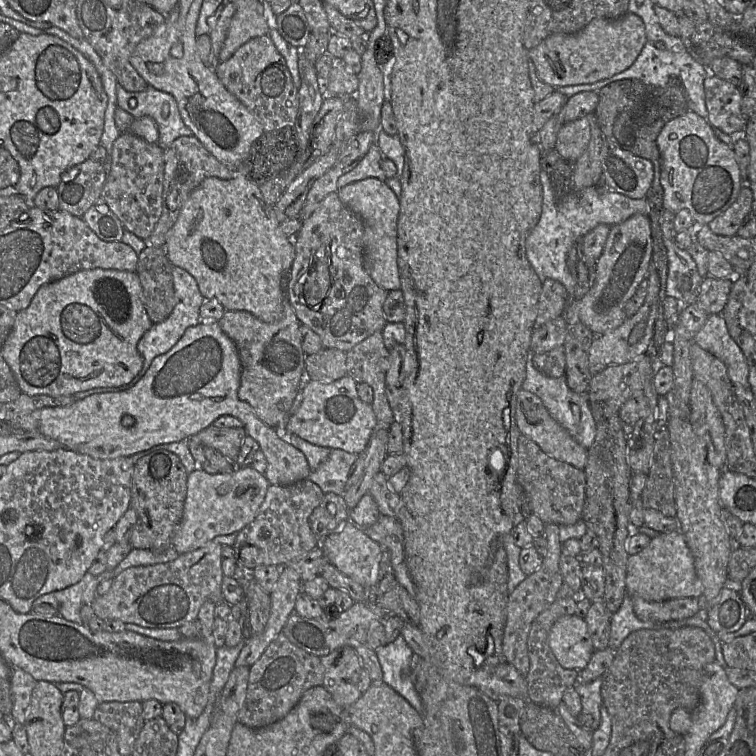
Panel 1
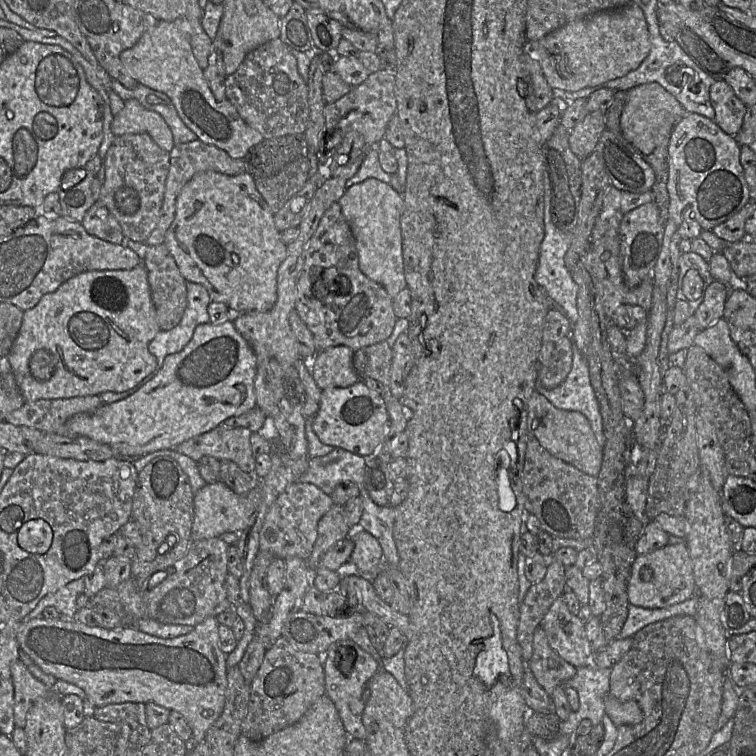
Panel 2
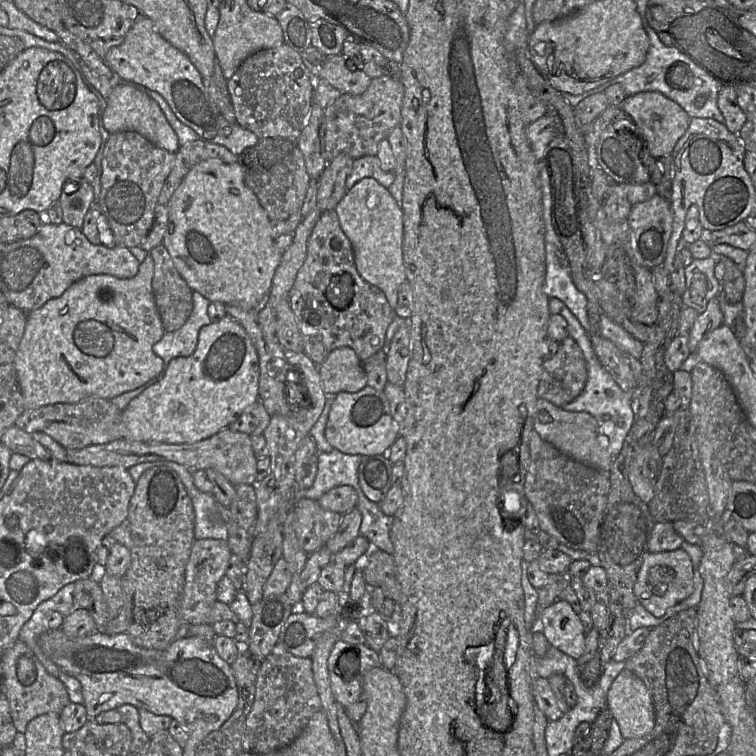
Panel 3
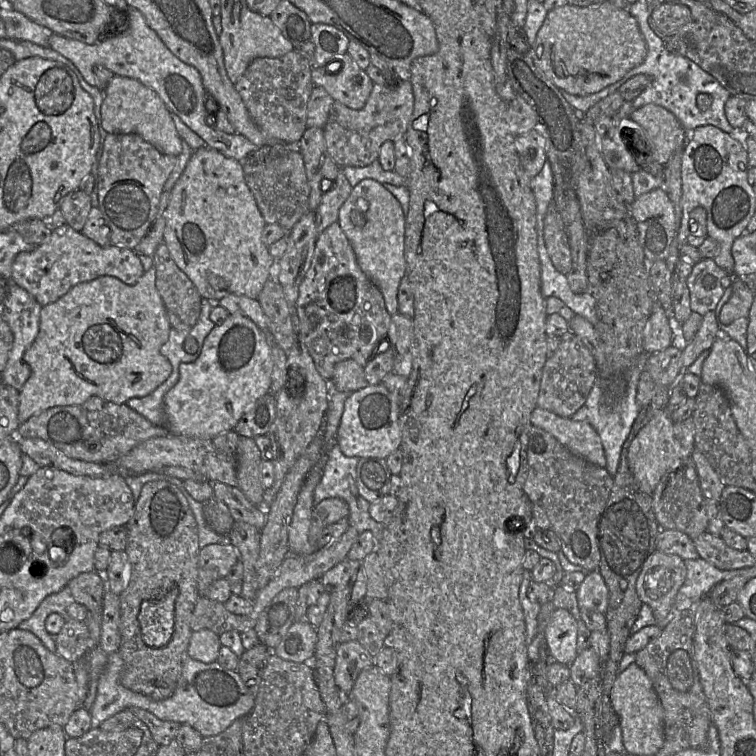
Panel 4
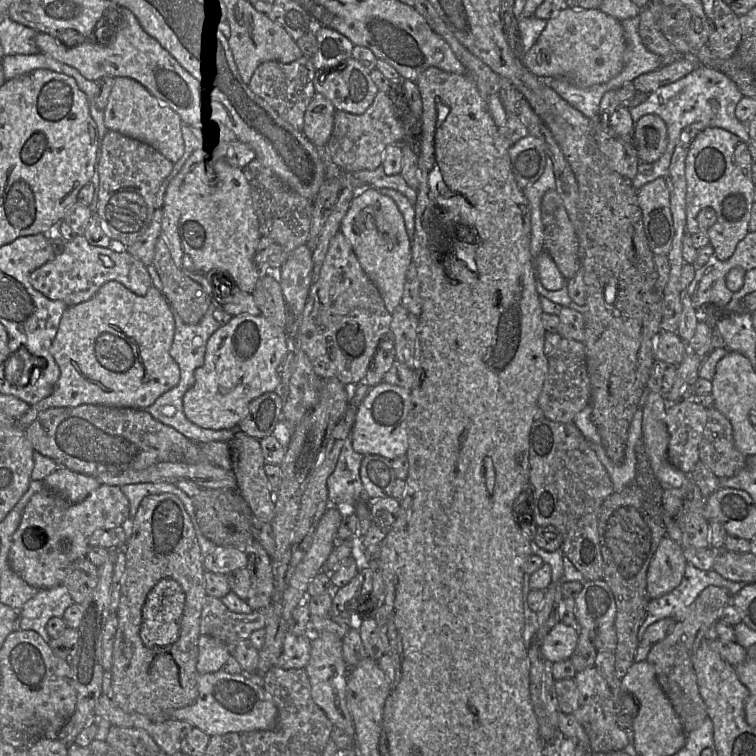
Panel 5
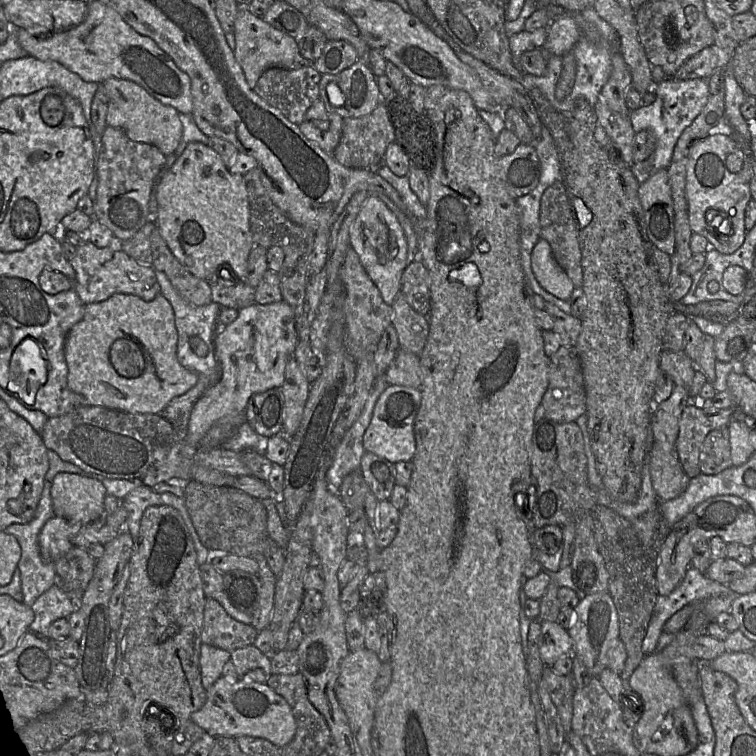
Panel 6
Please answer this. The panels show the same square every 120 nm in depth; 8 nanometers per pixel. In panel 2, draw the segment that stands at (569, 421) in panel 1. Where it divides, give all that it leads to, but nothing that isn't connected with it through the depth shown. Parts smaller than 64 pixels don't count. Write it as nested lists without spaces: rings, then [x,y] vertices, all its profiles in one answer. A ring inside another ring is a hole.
[[[573,346],[572,367],[565,380],[558,386],[547,389],[539,384],[537,376],[535,391],[558,409],[582,413],[589,421],[597,442],[604,446],[602,418],[590,383],[587,359],[576,347]]]

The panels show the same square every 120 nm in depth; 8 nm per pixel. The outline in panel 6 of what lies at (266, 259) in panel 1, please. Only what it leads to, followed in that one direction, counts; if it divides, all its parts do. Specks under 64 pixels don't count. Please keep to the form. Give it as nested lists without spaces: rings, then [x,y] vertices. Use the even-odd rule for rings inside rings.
[[[201,142],[188,143],[185,150],[179,157],[176,157],[176,153],[177,150],[174,153],[166,156],[166,164],[162,171],[159,173],[159,175],[156,177],[156,185],[158,185],[158,213],[157,217],[152,217],[152,219],[155,220],[156,226],[159,228],[160,234],[162,235],[173,255],[181,263],[181,265],[183,265],[186,270],[192,273],[194,276],[203,280],[207,280],[209,283],[216,283],[216,276],[220,277],[220,274],[217,275],[218,270],[223,269],[227,270],[227,272],[230,273],[226,267],[223,267],[224,265],[229,265],[239,280],[246,281],[248,275],[248,257],[252,248],[254,247],[254,242],[250,229],[250,206],[248,200],[248,193],[243,175],[231,173],[224,161],[222,160],[221,156],[209,145],[205,145]]]

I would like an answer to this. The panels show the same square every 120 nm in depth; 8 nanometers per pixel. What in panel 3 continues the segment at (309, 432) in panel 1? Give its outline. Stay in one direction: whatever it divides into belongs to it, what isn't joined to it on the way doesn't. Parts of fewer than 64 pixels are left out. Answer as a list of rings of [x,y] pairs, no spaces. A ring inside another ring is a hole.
[[[366,386],[356,393],[339,392],[334,396],[325,428],[325,438],[334,449],[347,455],[384,455],[399,435],[400,426],[390,415],[384,391]]]

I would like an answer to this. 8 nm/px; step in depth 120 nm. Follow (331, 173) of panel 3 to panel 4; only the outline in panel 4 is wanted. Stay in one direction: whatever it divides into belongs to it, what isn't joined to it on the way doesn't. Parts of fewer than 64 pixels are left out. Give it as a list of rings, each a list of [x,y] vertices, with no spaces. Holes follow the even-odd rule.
[[[340,169],[333,189],[322,195],[315,211],[316,229],[318,235],[331,224],[338,222],[339,210],[348,199],[353,187]]]

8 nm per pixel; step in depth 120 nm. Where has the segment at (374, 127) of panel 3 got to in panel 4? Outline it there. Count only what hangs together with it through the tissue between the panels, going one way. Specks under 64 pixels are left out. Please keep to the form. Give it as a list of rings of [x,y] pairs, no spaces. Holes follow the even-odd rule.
[[[409,80],[403,81],[397,89],[374,84],[365,106],[360,110],[334,101],[324,127],[325,143],[331,158],[339,167],[370,165],[378,160],[381,146],[386,141],[395,141],[405,135],[413,109],[414,94]]]

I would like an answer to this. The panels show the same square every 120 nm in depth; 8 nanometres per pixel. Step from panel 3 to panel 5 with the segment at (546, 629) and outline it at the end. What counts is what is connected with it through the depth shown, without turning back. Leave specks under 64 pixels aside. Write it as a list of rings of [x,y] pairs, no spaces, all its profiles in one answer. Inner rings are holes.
[[[558,622],[545,636],[541,650],[545,658],[552,662],[571,659],[579,639],[579,629]]]

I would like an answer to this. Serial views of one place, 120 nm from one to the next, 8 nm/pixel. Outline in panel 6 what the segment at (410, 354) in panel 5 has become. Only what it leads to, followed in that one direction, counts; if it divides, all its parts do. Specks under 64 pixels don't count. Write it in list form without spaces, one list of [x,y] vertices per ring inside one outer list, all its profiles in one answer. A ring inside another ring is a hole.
[[[401,291],[397,294],[392,308],[392,325],[398,335],[399,348],[420,355],[429,334],[427,317],[417,313]]]

